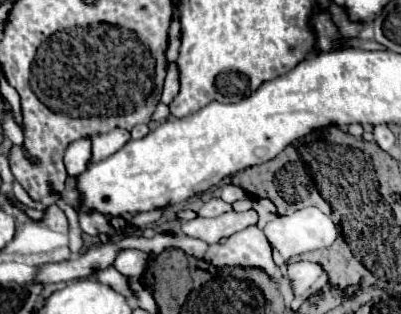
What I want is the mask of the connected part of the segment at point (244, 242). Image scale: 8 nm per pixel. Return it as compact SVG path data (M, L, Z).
M249 226L233 234L225 244L209 246L205 260L213 266L243 266L267 272L279 286L289 286L291 280L279 274L272 256L272 248L265 234L257 226Z

